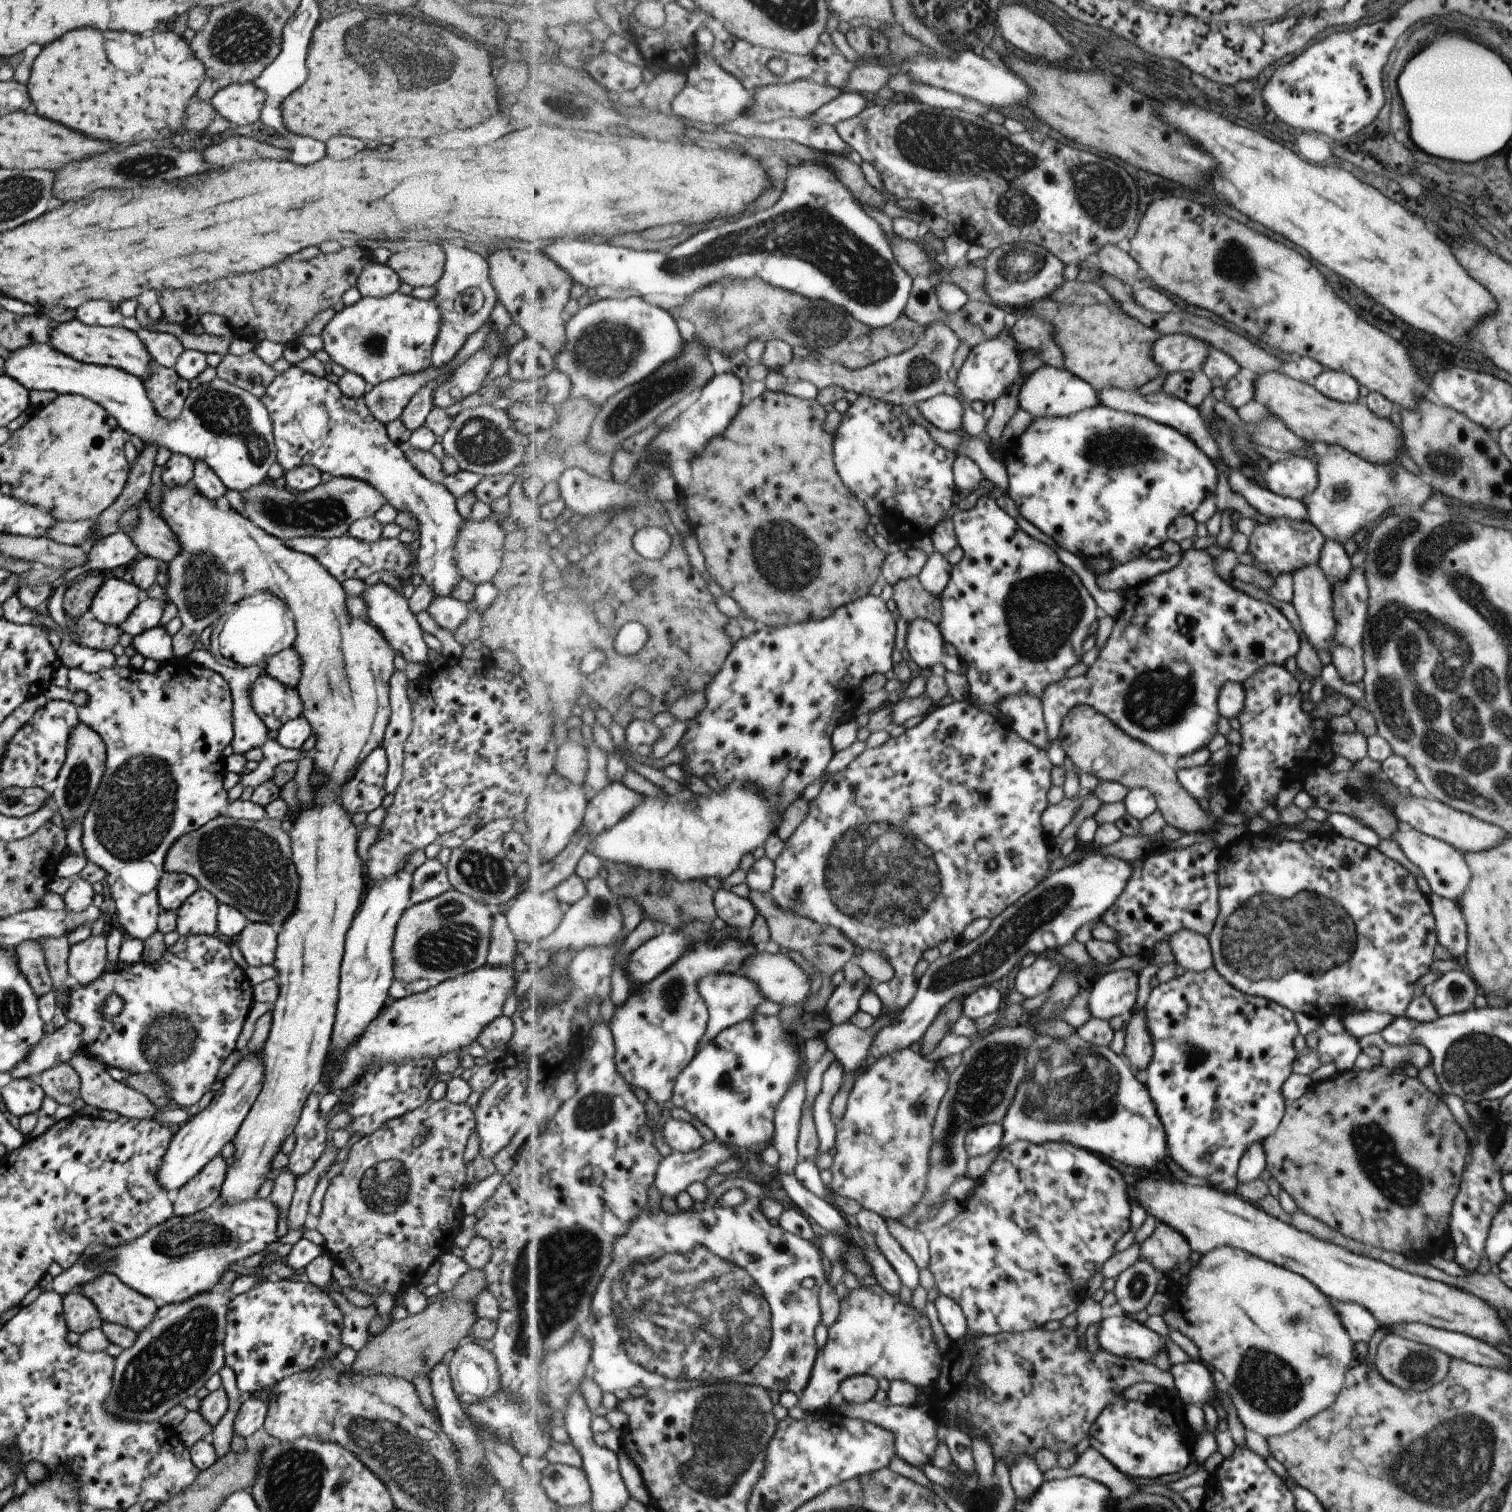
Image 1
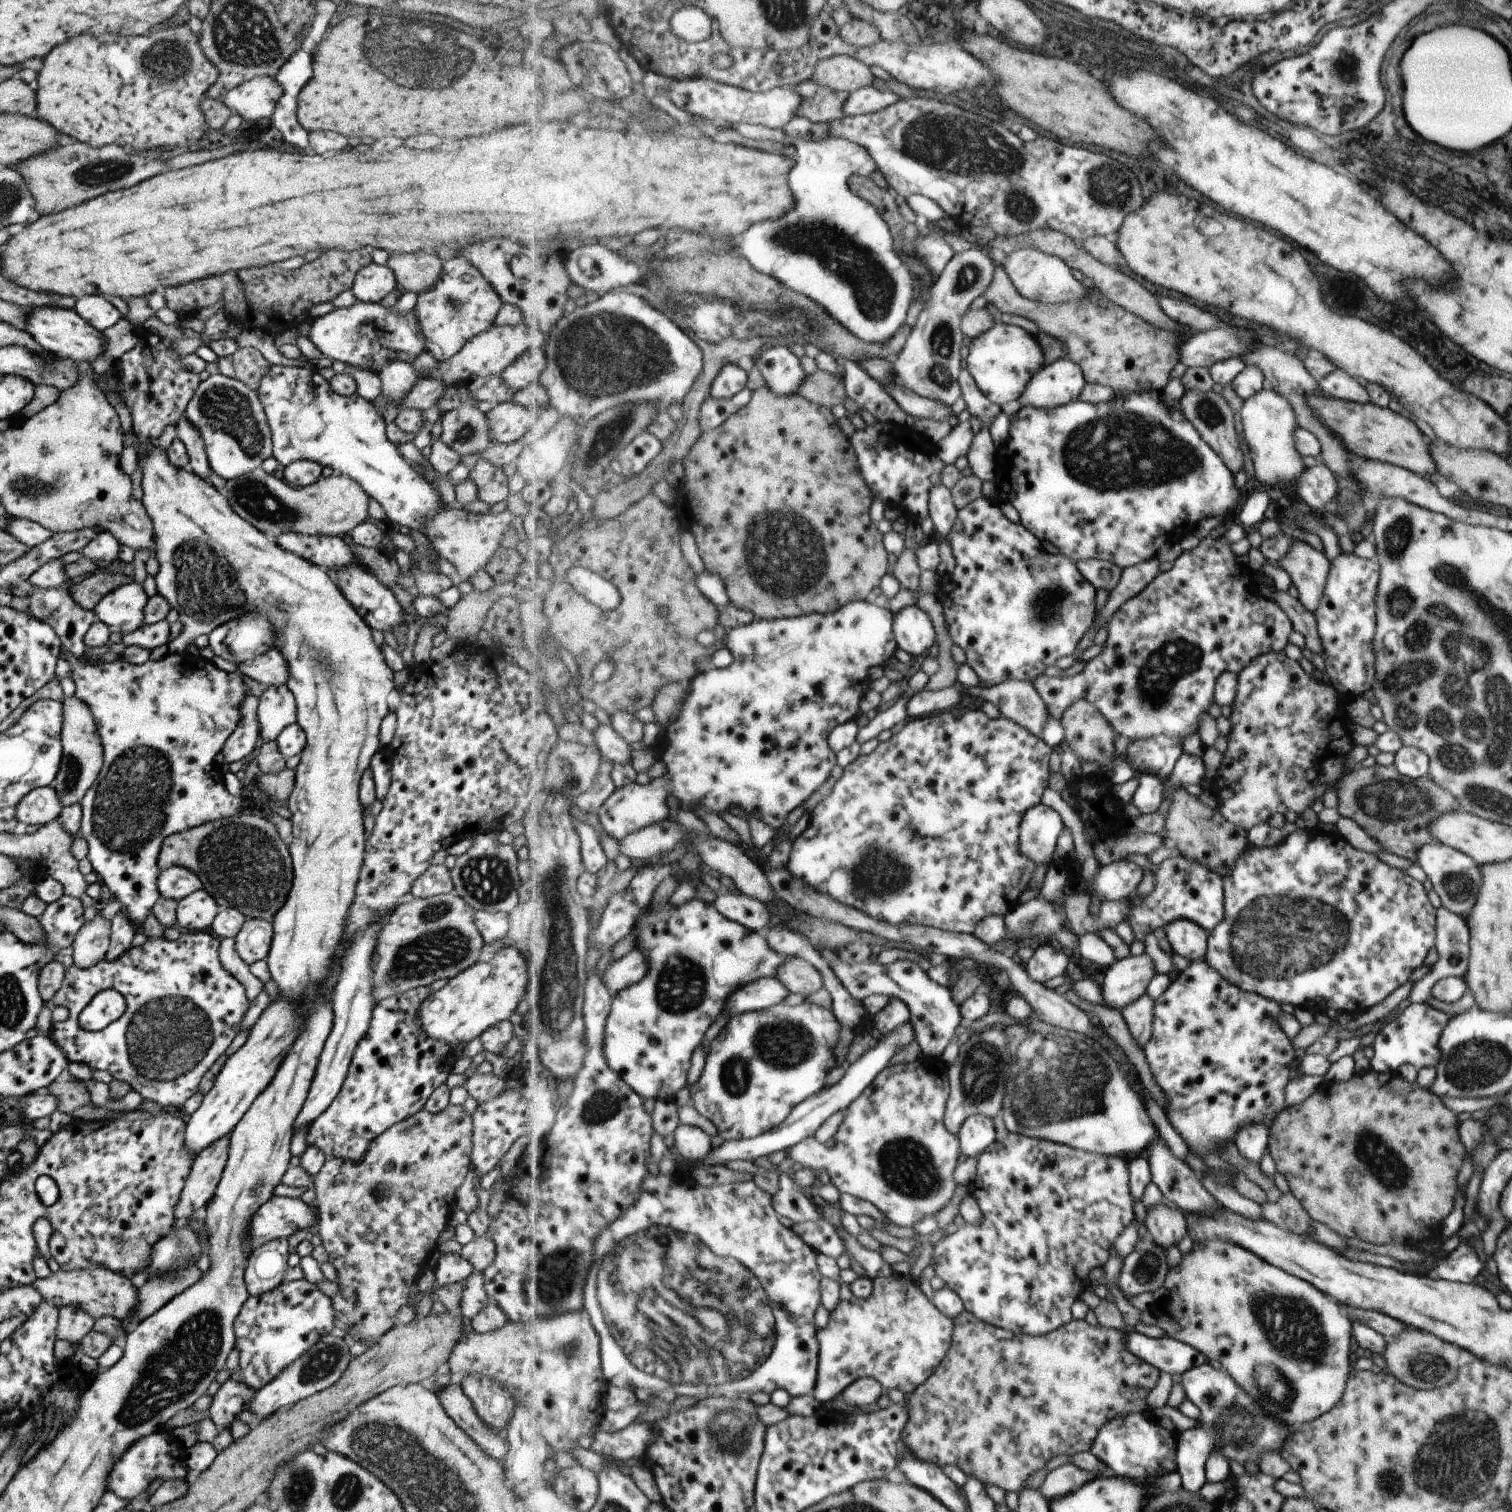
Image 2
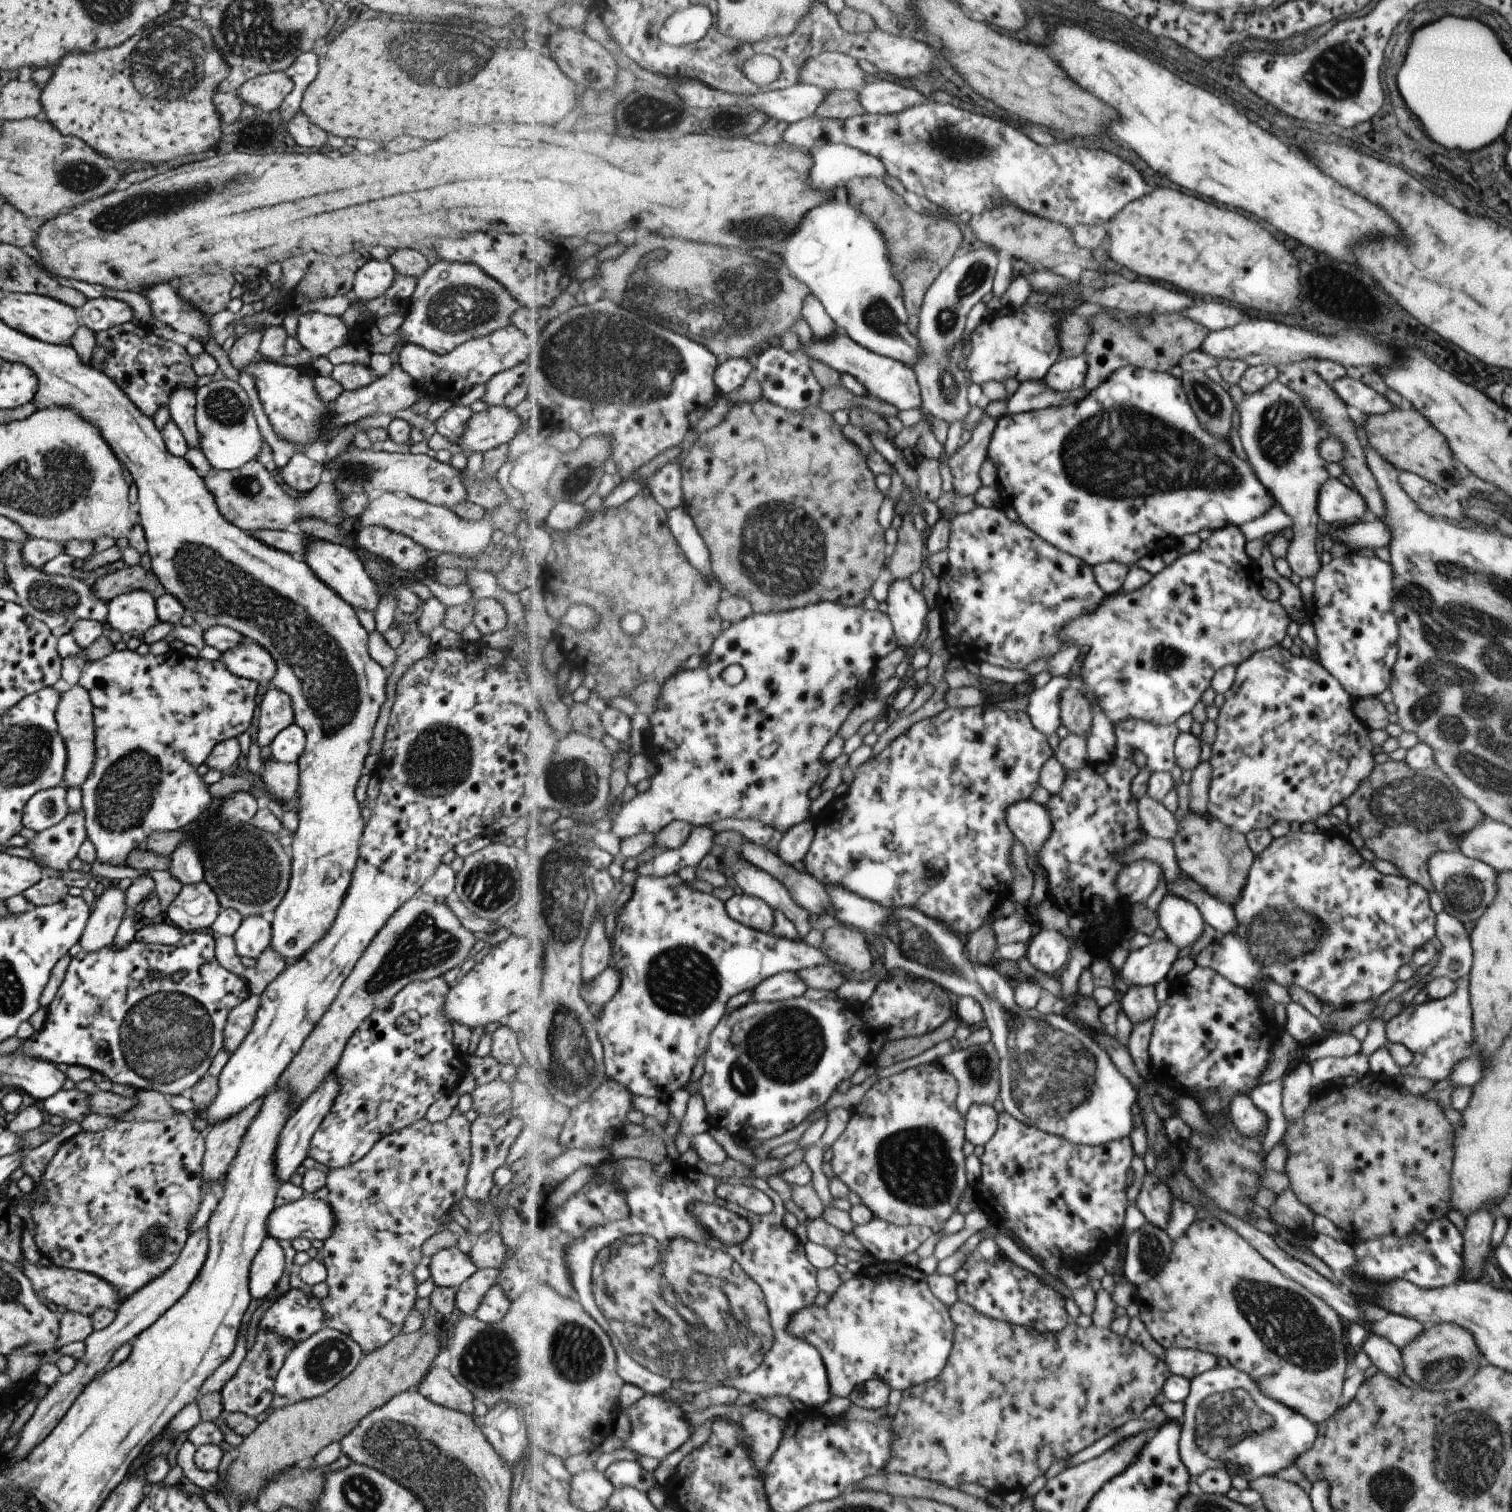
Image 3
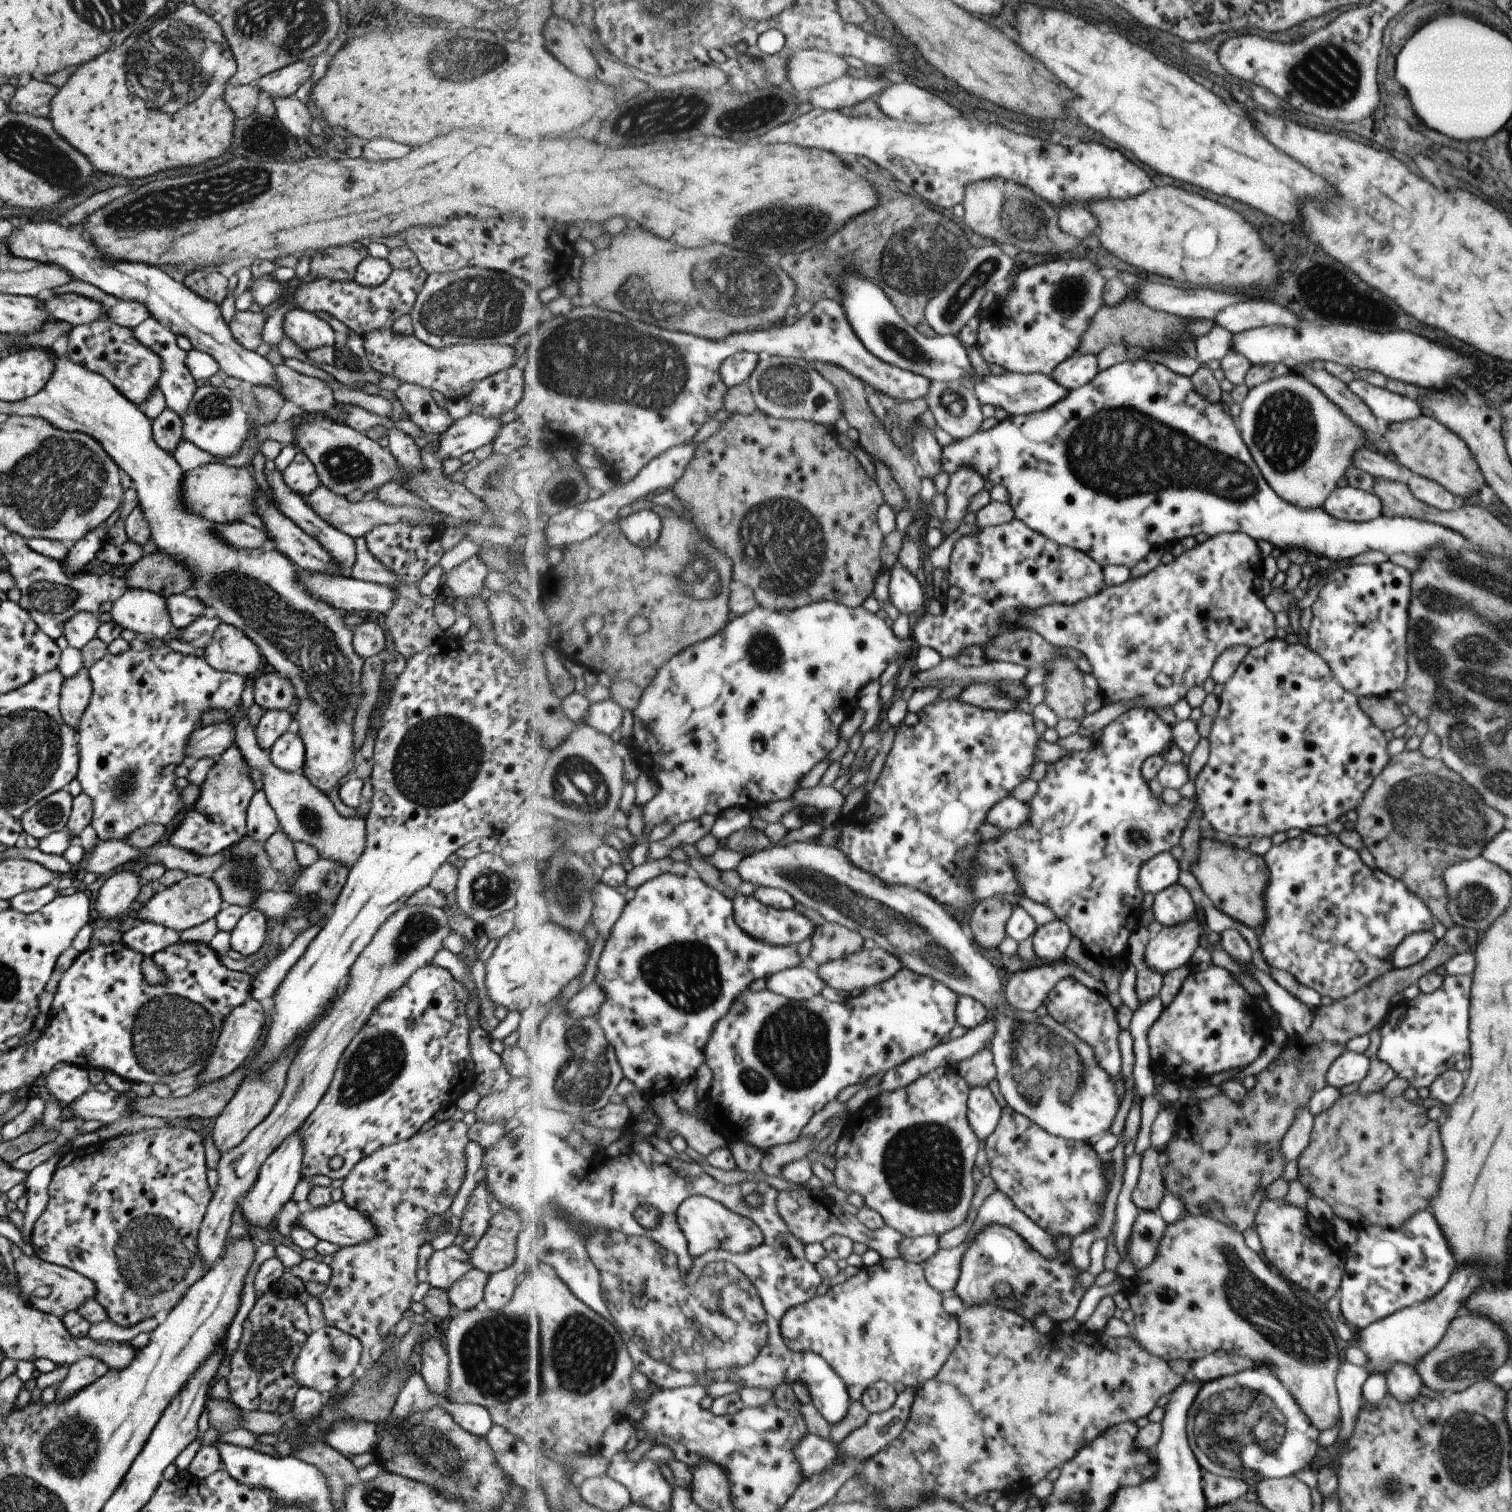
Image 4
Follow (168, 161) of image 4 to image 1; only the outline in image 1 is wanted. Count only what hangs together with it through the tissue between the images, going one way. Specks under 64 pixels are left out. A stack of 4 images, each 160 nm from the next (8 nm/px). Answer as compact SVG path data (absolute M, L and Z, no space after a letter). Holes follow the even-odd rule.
M73 29L40 48L30 66L26 89L36 114L93 140L113 146L165 140L183 131L184 110L204 79L205 67L181 36L165 31L137 36L127 31Z

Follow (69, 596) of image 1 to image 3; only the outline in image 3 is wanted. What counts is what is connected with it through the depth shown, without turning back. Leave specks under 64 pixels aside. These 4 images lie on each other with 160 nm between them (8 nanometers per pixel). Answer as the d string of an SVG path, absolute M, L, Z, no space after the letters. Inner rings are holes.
M131 565L99 577L91 588L96 597L107 602L115 595L137 589L153 592L159 584L160 582L151 570L147 571L141 565Z

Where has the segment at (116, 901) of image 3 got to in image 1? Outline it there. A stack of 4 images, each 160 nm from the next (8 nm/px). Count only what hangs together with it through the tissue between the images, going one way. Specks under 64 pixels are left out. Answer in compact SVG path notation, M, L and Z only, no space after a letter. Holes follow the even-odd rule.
M90 934L74 943L68 950L66 965L68 974L82 985L88 985L103 973L106 963L105 934Z

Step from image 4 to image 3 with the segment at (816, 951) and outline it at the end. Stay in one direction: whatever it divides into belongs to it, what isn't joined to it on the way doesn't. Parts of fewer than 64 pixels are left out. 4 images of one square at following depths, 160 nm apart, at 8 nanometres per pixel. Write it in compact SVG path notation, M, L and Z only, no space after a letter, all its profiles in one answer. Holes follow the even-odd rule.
M845 925L832 926L825 930L821 950L835 963L851 968L857 974L873 966L873 956L867 946L865 934L859 929Z

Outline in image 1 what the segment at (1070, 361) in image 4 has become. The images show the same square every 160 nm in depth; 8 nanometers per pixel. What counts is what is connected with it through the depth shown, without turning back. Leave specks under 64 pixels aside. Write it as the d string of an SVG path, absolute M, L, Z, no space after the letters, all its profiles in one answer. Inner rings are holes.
M1045 364L1033 374L1025 376L1021 385L1018 396L1020 408L1029 412L1035 419L1069 416L1101 405L1099 394L1091 388L1091 384L1079 379L1066 367L1057 368Z

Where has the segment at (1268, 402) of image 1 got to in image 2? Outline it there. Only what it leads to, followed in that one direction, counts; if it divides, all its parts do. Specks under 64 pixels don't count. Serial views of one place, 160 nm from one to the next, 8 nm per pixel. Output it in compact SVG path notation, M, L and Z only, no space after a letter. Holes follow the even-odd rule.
M1321 393L1309 395L1307 402L1314 415L1340 438L1353 457L1358 455L1367 460L1389 463L1416 472L1419 476L1435 474L1436 464L1432 459L1431 449L1428 448L1430 442L1410 419L1391 411L1388 407L1378 407L1371 402L1351 403Z

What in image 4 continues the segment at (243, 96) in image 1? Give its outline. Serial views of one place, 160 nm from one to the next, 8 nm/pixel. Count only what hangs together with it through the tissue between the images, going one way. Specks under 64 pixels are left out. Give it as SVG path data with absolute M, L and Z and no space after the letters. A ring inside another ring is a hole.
M312 60L295 61L276 71L262 76L255 86L262 96L286 97L294 92L311 76Z

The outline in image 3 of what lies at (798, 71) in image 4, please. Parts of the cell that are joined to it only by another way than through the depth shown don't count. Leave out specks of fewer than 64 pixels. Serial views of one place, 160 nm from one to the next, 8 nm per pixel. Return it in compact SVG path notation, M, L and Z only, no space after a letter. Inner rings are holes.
M837 51L814 56L804 64L800 80L826 91L860 91L865 86L865 71L856 58Z

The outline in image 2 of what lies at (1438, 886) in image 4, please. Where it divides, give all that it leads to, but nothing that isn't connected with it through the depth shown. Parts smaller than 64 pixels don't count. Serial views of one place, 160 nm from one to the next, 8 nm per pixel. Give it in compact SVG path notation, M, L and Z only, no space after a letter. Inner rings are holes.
M1391 764L1358 767L1349 771L1340 783L1336 784L1340 816L1350 818L1373 840L1380 844L1381 850L1395 856L1416 862L1416 852L1424 844L1433 841L1428 824L1440 814L1457 810L1456 797L1427 776L1410 779L1397 772Z

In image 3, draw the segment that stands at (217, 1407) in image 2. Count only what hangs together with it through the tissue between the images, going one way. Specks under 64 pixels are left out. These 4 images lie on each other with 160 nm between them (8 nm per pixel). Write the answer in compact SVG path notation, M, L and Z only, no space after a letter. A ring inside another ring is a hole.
M257 1329L253 1345L246 1352L233 1376L219 1391L222 1410L228 1413L242 1412L252 1417L263 1411L268 1412L274 1396L275 1375L284 1363L286 1353L293 1347L293 1343L282 1339L276 1332Z

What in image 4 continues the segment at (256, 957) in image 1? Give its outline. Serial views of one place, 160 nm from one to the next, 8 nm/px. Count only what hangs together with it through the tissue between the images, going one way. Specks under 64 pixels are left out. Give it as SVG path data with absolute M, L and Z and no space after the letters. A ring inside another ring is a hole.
M249 908L229 932L230 948L239 952L242 957L260 952L265 942L266 920L267 917L257 909Z

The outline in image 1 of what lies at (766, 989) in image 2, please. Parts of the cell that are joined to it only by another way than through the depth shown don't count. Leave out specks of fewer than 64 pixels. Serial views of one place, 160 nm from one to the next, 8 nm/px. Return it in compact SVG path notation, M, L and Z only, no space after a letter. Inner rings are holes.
M717 974L704 978L700 982L700 993L703 995L705 1002L708 1004L710 1012L710 1021L708 1032L703 1038L700 1046L708 1045L720 1032L723 1032L730 1026L739 1024L755 1014L755 1010L763 1004L766 996L763 994L761 987L747 975L736 974Z

